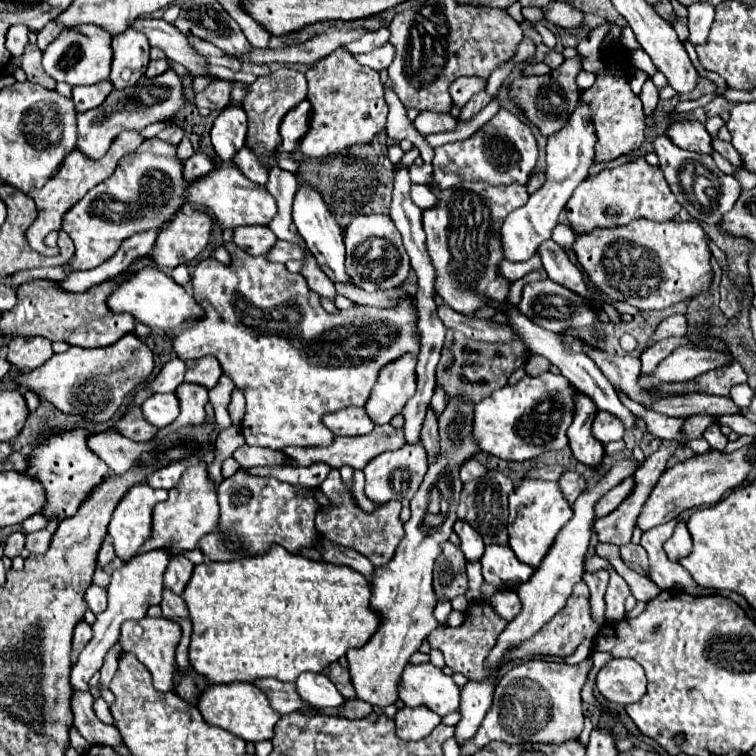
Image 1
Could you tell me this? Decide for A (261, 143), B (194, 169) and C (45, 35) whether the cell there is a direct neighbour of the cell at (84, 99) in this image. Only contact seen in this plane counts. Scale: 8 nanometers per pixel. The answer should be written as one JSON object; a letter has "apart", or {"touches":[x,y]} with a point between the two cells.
{"A":"apart","B":"apart","C":"apart"}

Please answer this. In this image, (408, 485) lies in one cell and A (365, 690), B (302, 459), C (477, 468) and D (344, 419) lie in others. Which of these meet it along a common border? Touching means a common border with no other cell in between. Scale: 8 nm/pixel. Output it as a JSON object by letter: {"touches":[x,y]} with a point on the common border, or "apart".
{"A":{"touches":[421,483]},"B":{"touches":[383,453]},"C":"apart","D":"apart"}

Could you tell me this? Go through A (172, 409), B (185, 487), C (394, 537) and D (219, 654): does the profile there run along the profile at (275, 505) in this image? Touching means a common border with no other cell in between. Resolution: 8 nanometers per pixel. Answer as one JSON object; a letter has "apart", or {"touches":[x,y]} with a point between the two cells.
{"A":"apart","B":{"touches":[218,520]},"C":{"touches":[314,522]},"D":{"touches":[256,554]}}

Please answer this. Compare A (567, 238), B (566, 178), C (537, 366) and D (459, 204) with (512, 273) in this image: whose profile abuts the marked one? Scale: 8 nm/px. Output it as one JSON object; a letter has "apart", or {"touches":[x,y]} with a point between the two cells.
{"A":"apart","B":{"touches":[521,260]},"C":"apart","D":{"touches":[501,271]}}

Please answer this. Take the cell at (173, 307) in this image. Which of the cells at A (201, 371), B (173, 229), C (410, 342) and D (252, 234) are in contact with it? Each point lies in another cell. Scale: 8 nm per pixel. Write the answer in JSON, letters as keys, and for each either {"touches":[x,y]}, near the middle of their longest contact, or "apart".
{"A":"apart","B":{"touches":[157,265]},"C":{"touches":[200,305]},"D":"apart"}

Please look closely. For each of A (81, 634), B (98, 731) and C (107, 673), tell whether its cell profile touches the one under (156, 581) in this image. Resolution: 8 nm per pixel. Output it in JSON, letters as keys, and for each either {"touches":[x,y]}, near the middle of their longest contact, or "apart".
{"A":{"touches":[88,640]},"B":{"touches":[80,689]},"C":{"touches":[106,655]}}

